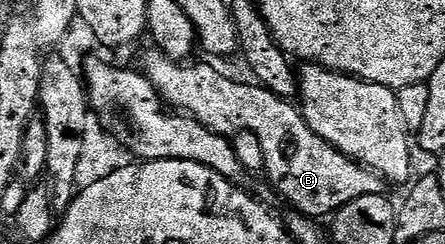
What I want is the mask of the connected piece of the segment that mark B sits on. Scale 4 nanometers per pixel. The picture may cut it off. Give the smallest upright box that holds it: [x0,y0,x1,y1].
[141,47,388,219]

